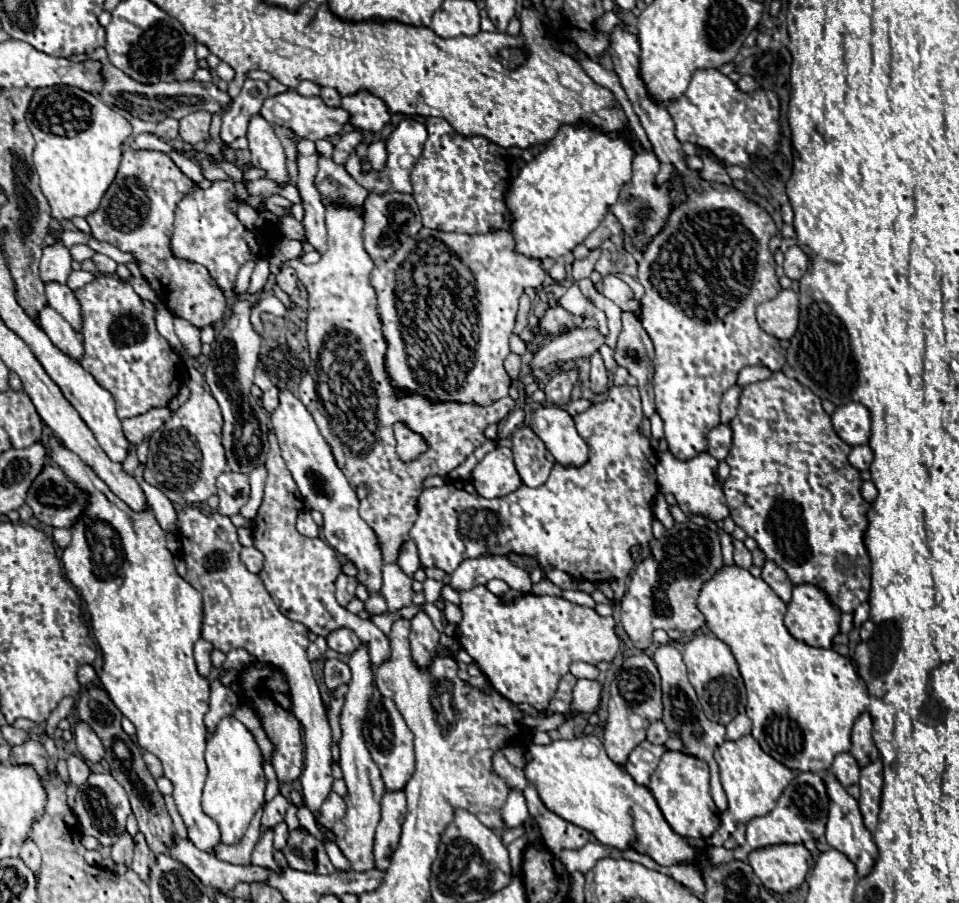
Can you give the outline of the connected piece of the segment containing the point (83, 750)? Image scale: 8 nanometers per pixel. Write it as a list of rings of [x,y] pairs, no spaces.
[[[81,720],[75,724],[73,728],[73,734],[75,734],[75,742],[77,742],[77,750],[79,754],[85,758],[85,760],[91,760],[91,762],[99,762],[103,760],[103,744],[99,740],[99,736],[93,732],[93,728],[89,724],[83,724]]]

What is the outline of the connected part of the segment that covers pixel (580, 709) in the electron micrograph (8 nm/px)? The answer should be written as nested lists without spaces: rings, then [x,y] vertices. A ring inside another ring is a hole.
[[[577,680],[573,688],[573,704],[567,714],[595,712],[601,702],[601,686],[597,680]]]

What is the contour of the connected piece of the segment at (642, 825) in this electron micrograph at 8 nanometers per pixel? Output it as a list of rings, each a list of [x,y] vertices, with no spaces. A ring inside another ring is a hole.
[[[597,736],[555,740],[547,746],[527,742],[523,752],[523,772],[543,804],[563,820],[591,832],[601,844],[625,850],[633,842],[637,852],[649,854],[661,866],[699,862],[699,850],[671,830],[649,788],[637,786],[623,768],[611,762]]]

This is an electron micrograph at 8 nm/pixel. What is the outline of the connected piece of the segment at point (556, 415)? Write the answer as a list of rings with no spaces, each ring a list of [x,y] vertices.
[[[539,406],[529,420],[531,430],[563,466],[581,466],[587,460],[587,444],[575,430],[571,414],[559,406]]]

